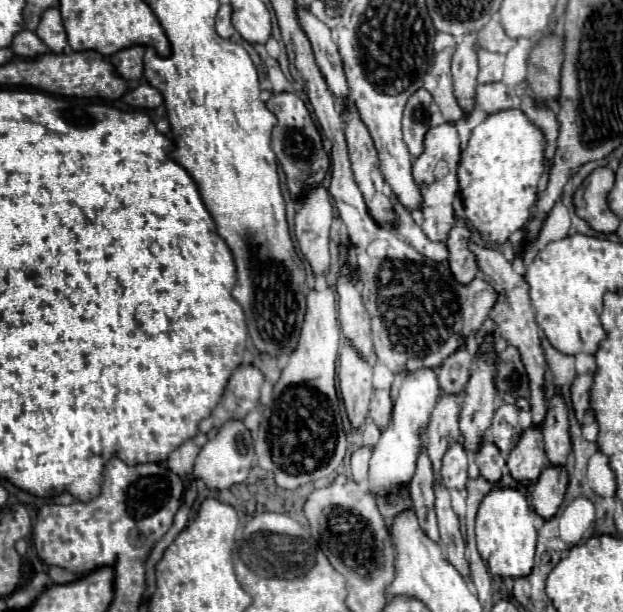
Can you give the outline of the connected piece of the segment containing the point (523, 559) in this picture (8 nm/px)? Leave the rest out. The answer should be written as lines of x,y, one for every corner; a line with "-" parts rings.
514,487
492,489
480,503
476,515
476,541
482,559
488,563
490,571
496,575
518,577
530,573
534,567
536,549
536,513
530,507
526,495

